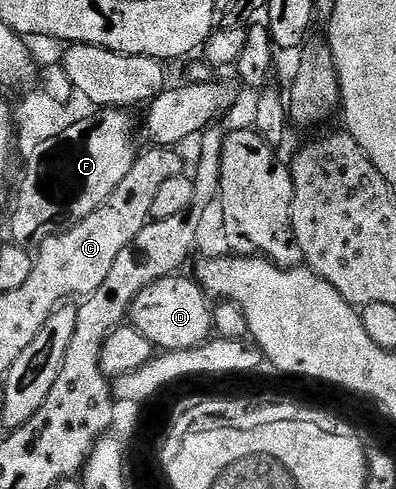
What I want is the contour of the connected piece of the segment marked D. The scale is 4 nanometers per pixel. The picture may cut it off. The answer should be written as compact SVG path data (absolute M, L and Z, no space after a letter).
M171 276L157 278L132 304L128 318L155 348L162 352L187 350L202 345L211 337L214 328L214 311L211 299L193 277Z

